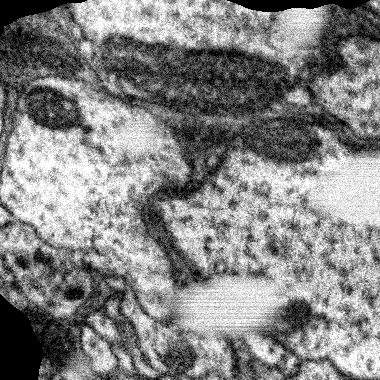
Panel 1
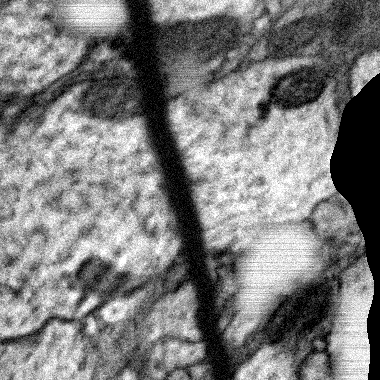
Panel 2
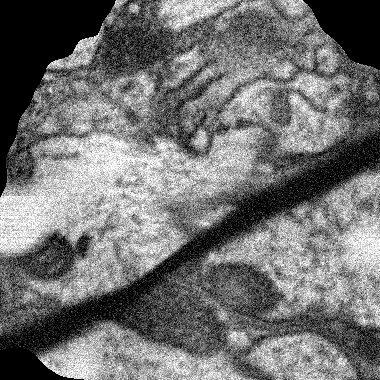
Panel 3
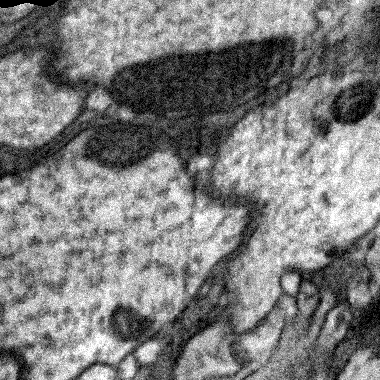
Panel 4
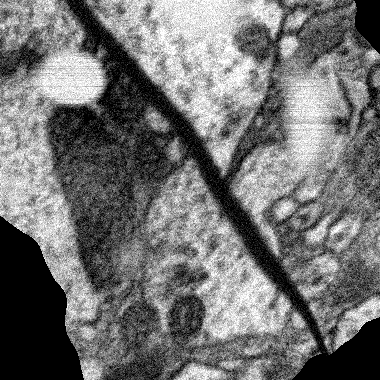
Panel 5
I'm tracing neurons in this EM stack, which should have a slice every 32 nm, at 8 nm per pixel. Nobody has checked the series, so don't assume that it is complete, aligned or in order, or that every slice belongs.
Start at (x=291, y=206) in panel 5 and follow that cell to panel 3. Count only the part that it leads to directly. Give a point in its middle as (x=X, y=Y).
(x=200, y=143)

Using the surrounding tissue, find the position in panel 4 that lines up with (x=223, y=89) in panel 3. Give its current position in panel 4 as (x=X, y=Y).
(x=290, y=335)

